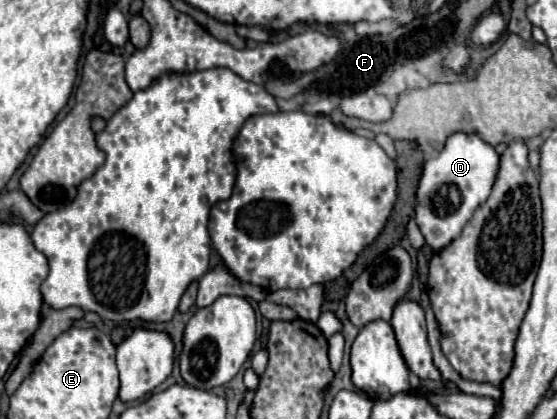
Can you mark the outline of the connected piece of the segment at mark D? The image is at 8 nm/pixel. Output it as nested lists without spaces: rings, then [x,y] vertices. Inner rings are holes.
[[[461,131],[451,133],[439,155],[425,161],[415,195],[415,221],[429,247],[441,249],[451,243],[451,239],[459,237],[463,225],[475,213],[475,207],[485,203],[487,195],[491,195],[497,169],[497,151],[475,133]]]

